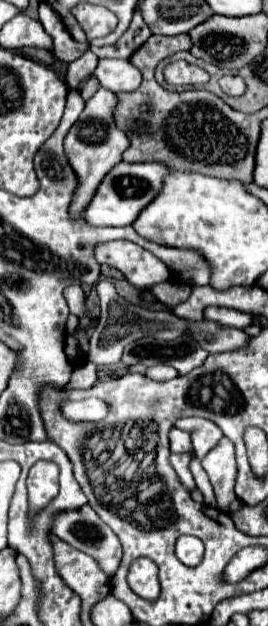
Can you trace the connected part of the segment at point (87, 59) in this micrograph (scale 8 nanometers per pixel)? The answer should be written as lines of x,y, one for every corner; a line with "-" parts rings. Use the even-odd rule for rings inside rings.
87,50
80,58
68,65
65,81
70,89
77,89
80,82
94,74
98,64
96,55

